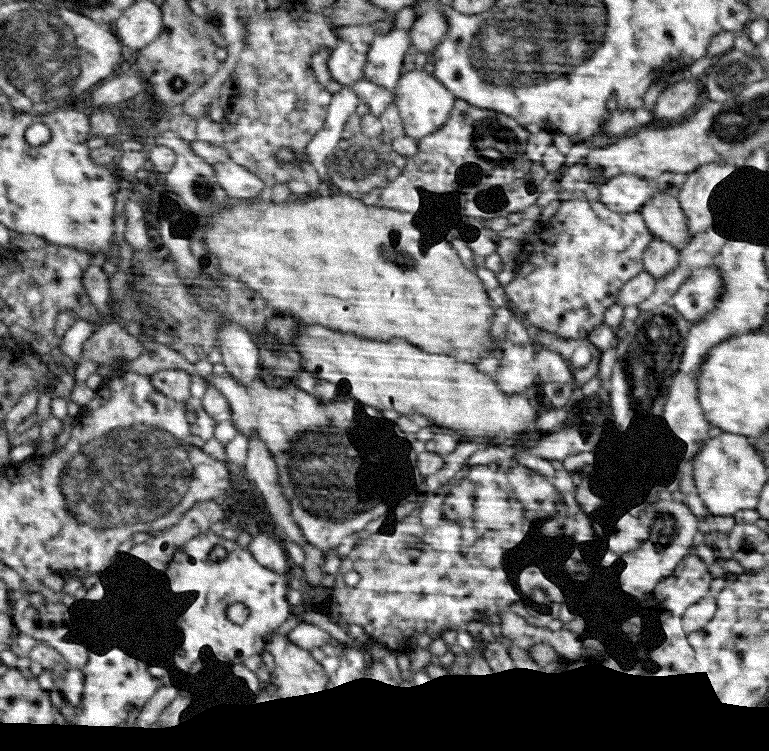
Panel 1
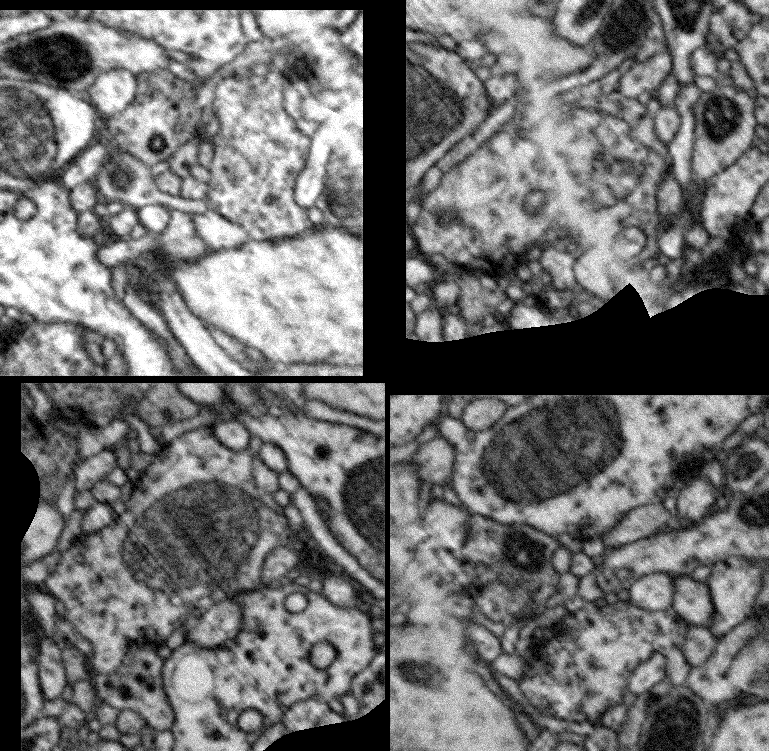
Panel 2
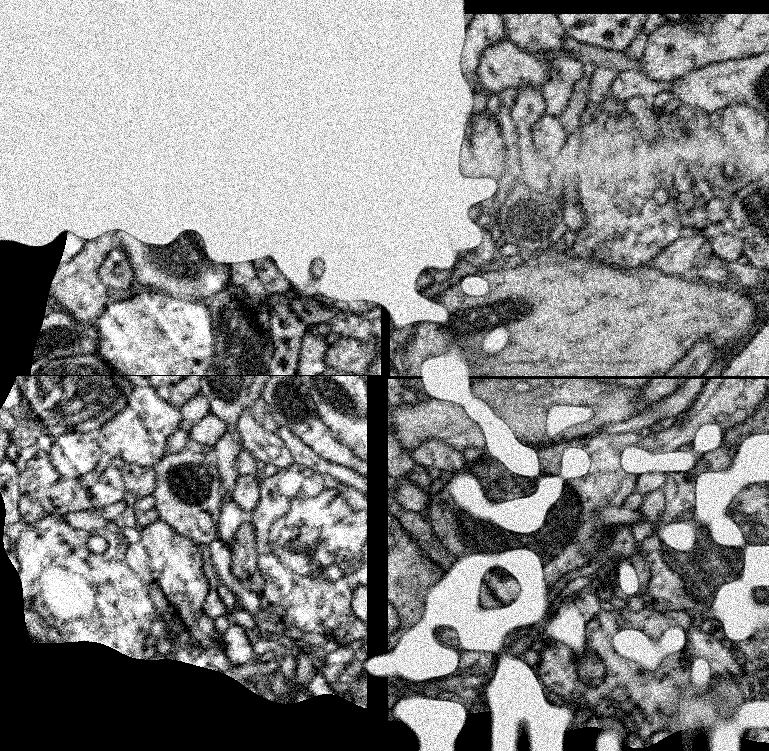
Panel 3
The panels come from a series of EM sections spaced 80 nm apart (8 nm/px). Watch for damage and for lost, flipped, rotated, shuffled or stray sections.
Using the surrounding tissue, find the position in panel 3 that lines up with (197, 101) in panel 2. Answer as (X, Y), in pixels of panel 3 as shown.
(662, 133)

